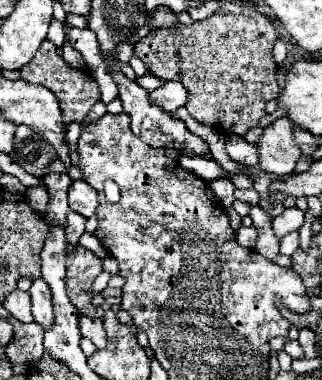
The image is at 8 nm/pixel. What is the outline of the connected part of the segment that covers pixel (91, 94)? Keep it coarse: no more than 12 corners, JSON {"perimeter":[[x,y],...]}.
{"perimeter":[[50,40],[20,72],[56,94],[66,124],[100,100],[96,80],[70,68]]}

